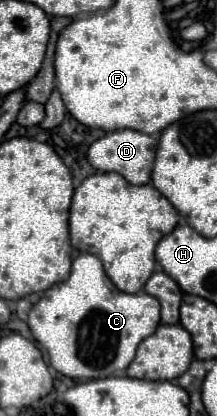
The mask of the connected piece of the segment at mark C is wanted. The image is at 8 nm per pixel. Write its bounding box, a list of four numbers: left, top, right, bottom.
[29,253,159,379]

